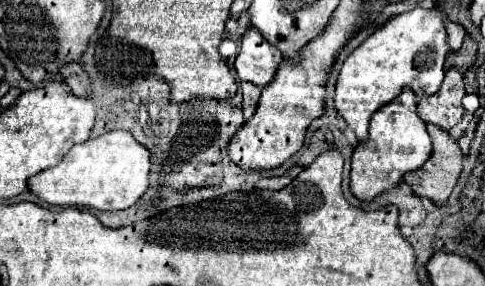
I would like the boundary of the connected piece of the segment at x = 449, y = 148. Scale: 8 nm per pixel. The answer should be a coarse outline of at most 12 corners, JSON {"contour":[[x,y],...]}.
{"contour":[[438,125],[432,155],[404,181],[442,205],[462,171],[462,151]]}

